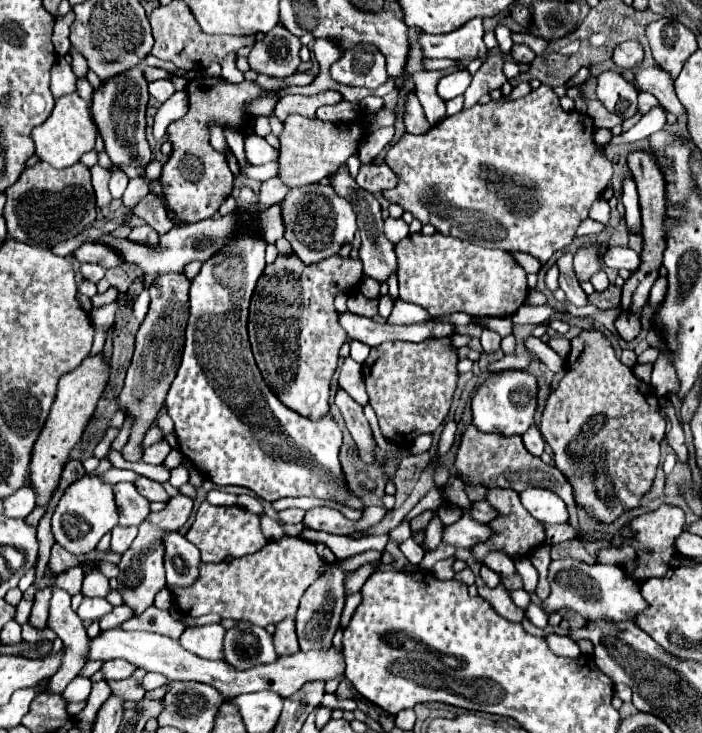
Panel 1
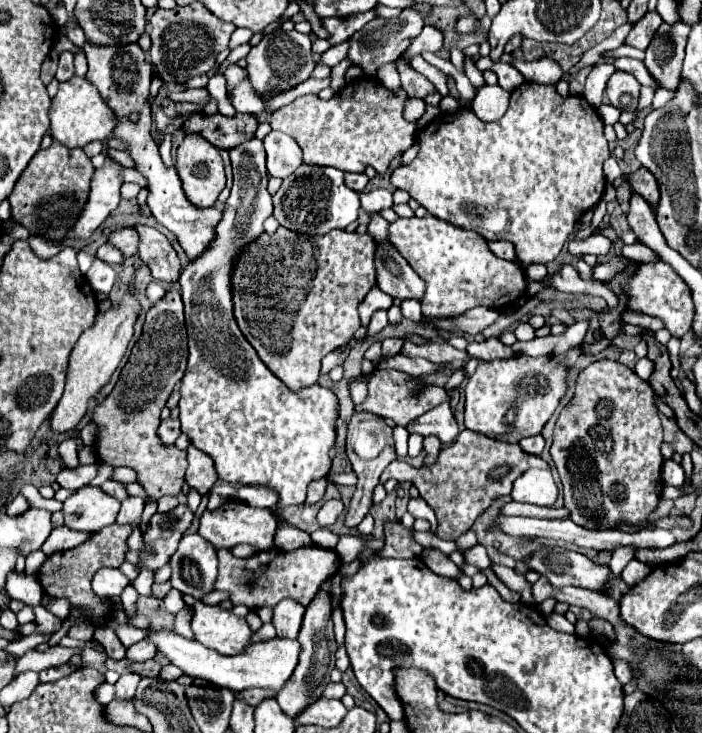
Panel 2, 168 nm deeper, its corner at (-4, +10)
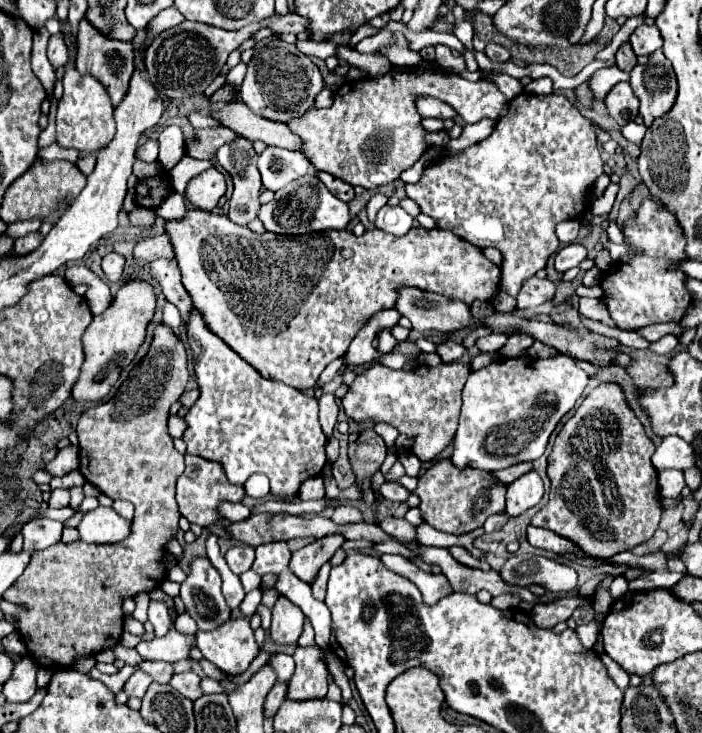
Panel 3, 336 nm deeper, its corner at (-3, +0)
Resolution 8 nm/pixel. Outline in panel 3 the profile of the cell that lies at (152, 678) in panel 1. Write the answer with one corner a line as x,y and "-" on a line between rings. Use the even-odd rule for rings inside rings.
183,672
183,674
173,674
173,678
169,680
169,684
181,692
183,696
187,696
189,700
197,700
201,696
201,690
199,690
199,682
201,682
201,676
195,674
195,672

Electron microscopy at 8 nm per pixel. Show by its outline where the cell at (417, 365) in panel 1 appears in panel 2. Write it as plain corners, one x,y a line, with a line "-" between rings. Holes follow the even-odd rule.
378,370
372,374
370,382
368,382
368,396
366,400
358,406
360,412
372,412
380,418
390,418
394,420
398,426
406,426
410,420
422,416
424,412
428,412
430,408
438,406
440,402
446,400
446,392
444,388
438,388
438,386
424,386
422,392
418,396
414,396
410,390
420,384
416,380
410,380
408,374
404,372
398,372
398,370

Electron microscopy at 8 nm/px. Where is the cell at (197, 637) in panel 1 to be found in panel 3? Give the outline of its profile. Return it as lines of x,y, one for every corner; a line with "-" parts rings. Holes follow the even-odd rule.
247,618
229,620
229,624
221,624
221,628
215,628
213,632
199,630
195,634
195,642
209,662
233,676
243,674
259,654
259,646

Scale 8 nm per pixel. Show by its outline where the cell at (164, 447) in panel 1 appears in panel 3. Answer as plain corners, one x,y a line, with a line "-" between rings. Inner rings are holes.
179,416
169,418
169,436
171,438
181,438
185,432
185,420

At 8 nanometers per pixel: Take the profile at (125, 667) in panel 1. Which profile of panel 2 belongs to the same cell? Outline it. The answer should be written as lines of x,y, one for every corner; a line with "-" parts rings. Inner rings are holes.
140,640
136,644
132,644
128,650
126,650
126,658
130,660
136,660
136,662
144,662
144,660
150,660
154,658
158,652
156,644
152,640

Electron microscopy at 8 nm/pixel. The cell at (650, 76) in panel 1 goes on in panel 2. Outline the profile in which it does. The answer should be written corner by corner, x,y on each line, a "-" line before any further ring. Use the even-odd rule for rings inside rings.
614,58
614,68
616,70
622,70
622,72
628,72
632,76
636,76
636,80
642,84
642,86
654,86
654,80
650,78
650,74
646,74
646,66
642,66
642,60
634,60
634,58

